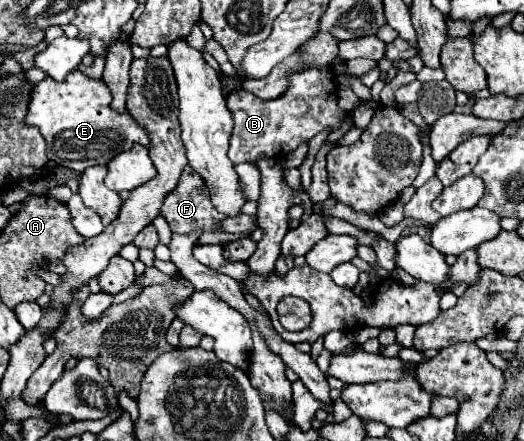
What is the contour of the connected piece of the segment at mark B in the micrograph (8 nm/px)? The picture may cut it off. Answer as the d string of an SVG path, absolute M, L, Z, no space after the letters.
M306 66L302 70L294 70L288 82L290 84L284 94L268 102L256 98L250 92L232 92L228 96L226 104L234 116L234 132L230 140L228 158L234 164L258 162L262 158L280 160L282 156L294 152L298 146L308 144L316 134L324 130L334 132L346 120L350 120L350 114L346 114L334 98L338 96L338 82L330 66Z

